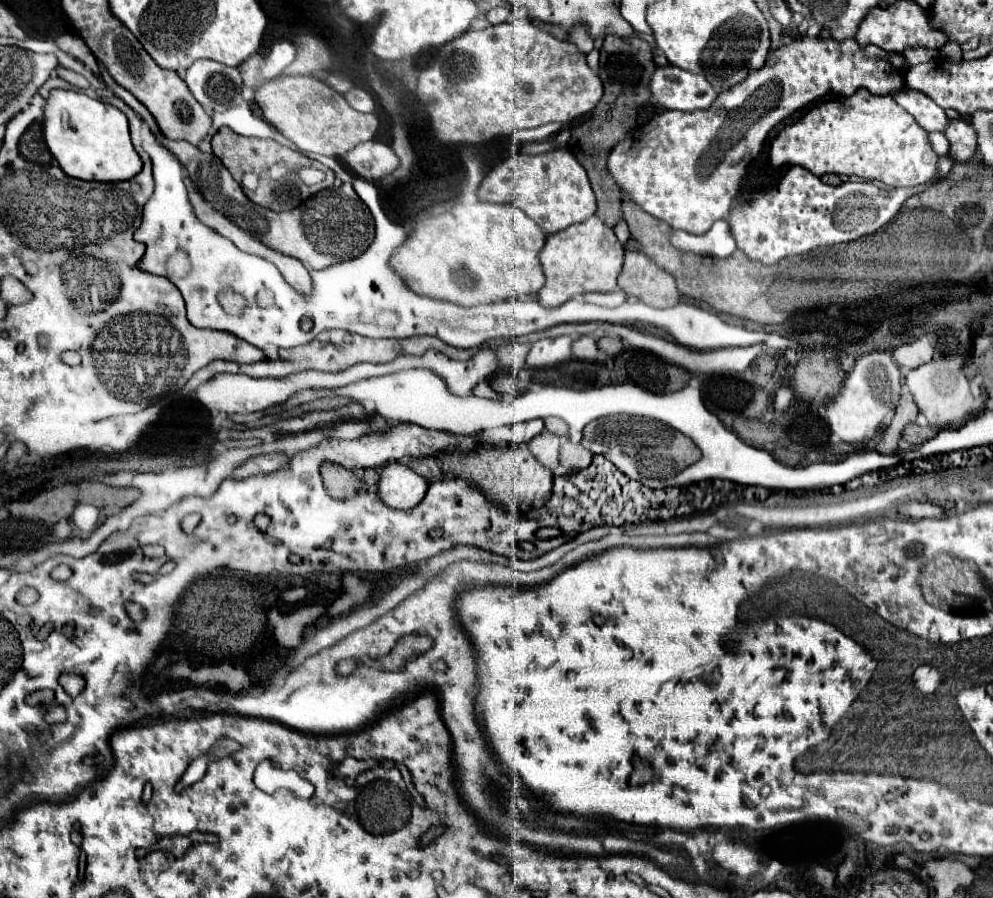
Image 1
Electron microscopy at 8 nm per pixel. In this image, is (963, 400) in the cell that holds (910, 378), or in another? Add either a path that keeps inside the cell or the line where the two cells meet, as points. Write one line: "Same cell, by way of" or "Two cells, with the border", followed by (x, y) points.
Same cell, by way of (958, 400)

